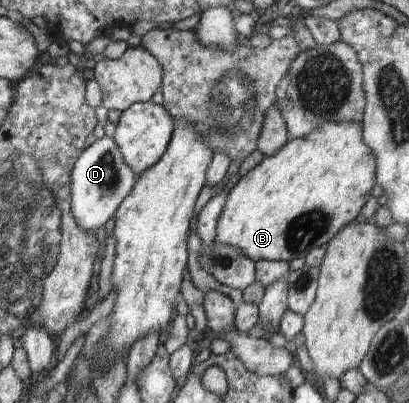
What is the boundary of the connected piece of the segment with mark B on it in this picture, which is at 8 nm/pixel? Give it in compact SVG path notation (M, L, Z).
M324 121L310 130L304 137L289 138L282 149L276 153L264 157L264 159L246 175L242 176L236 185L230 190L224 209L217 219L217 234L214 242L219 244L236 246L246 257L253 262L265 259L277 262L297 261L297 258L306 257L313 249L325 246L345 225L358 219L366 200L371 196L370 191L376 184L377 161L373 151L364 143L361 123Z

